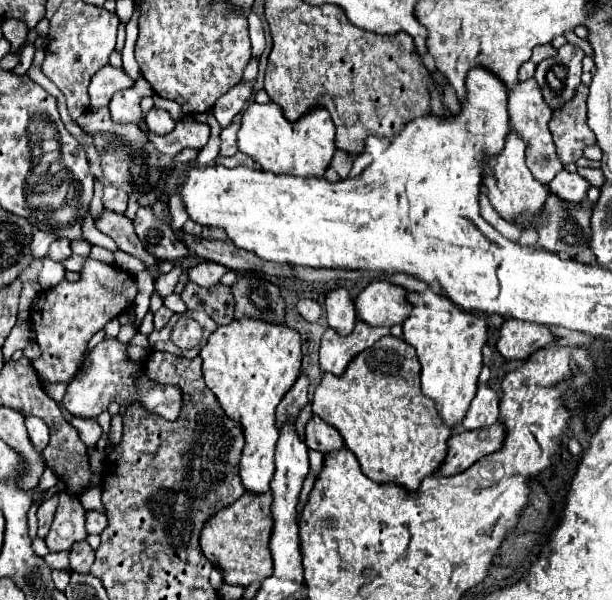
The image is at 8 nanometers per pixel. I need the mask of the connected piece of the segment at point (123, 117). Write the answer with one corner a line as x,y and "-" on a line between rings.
139,77
133,87
117,91
117,95
113,95
113,99
109,103
113,121
115,123
139,123
139,119
141,119
139,103
147,95
151,97
151,95
155,95
155,91
149,87
149,83
143,77

